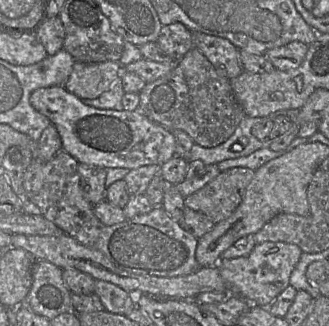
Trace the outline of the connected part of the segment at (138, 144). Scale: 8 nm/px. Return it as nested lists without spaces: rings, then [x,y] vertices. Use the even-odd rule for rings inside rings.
[[[64,86],[38,88],[30,95],[30,104],[38,112],[50,119],[60,135],[62,149],[79,163],[97,167],[126,168],[133,170],[147,165],[162,166],[175,156],[175,137],[162,125],[152,121],[140,109],[134,111],[99,109],[85,104],[79,97],[69,92]]]

